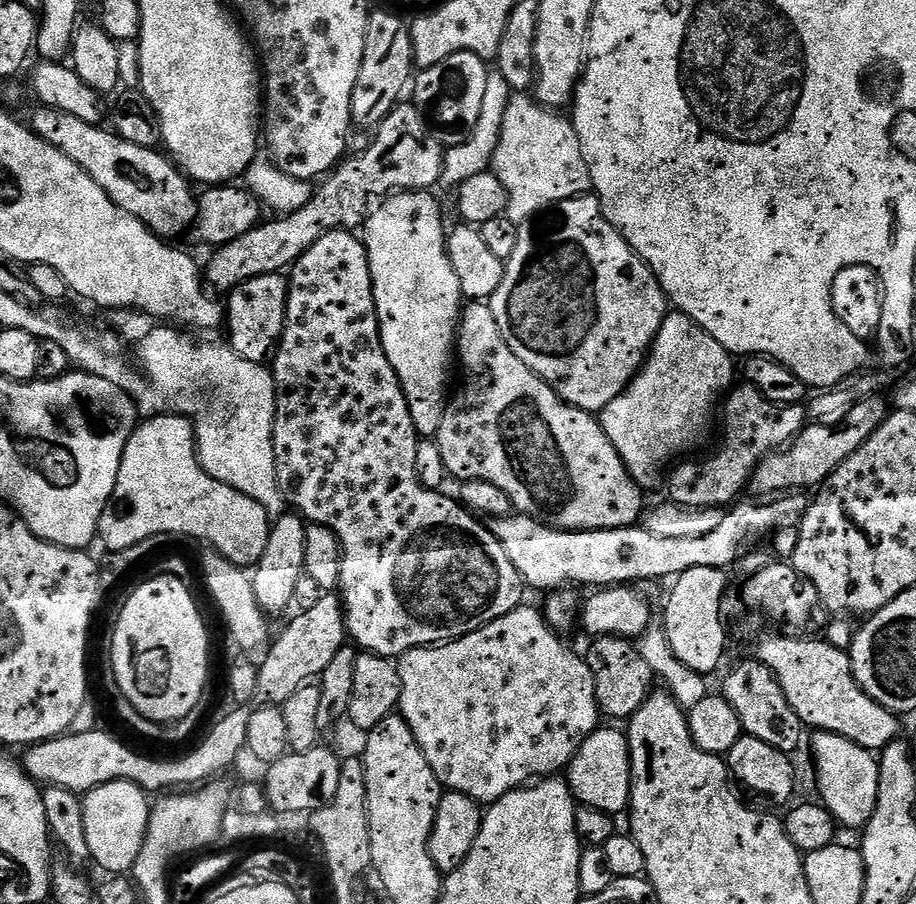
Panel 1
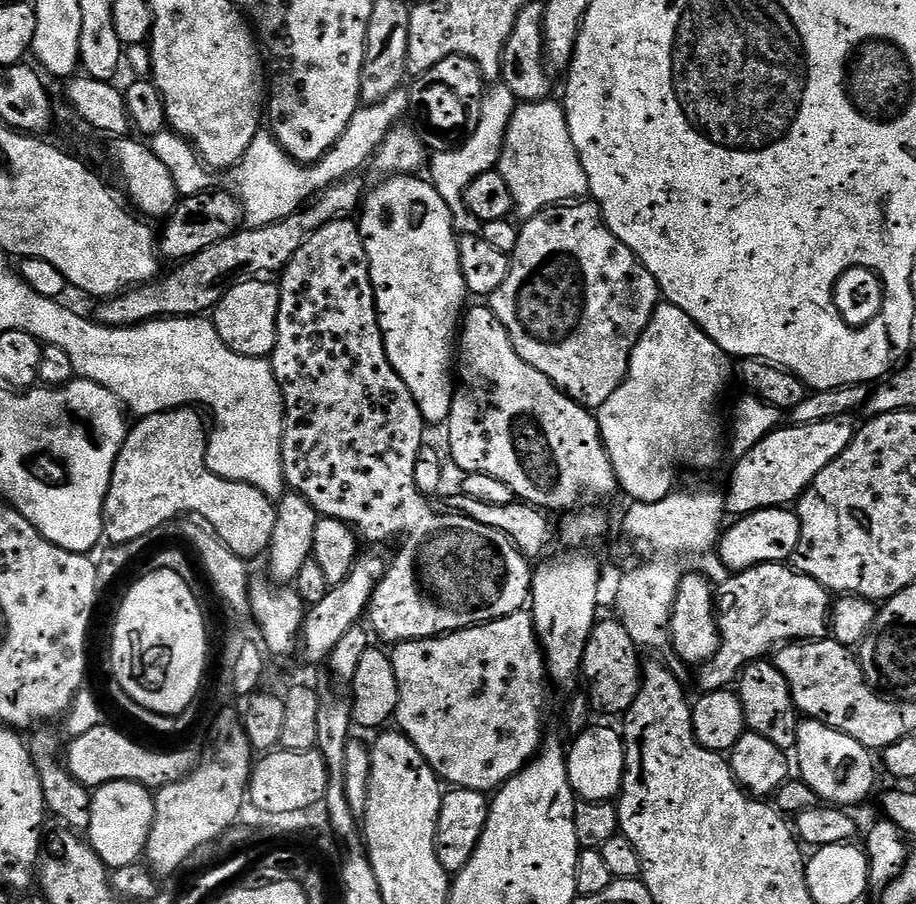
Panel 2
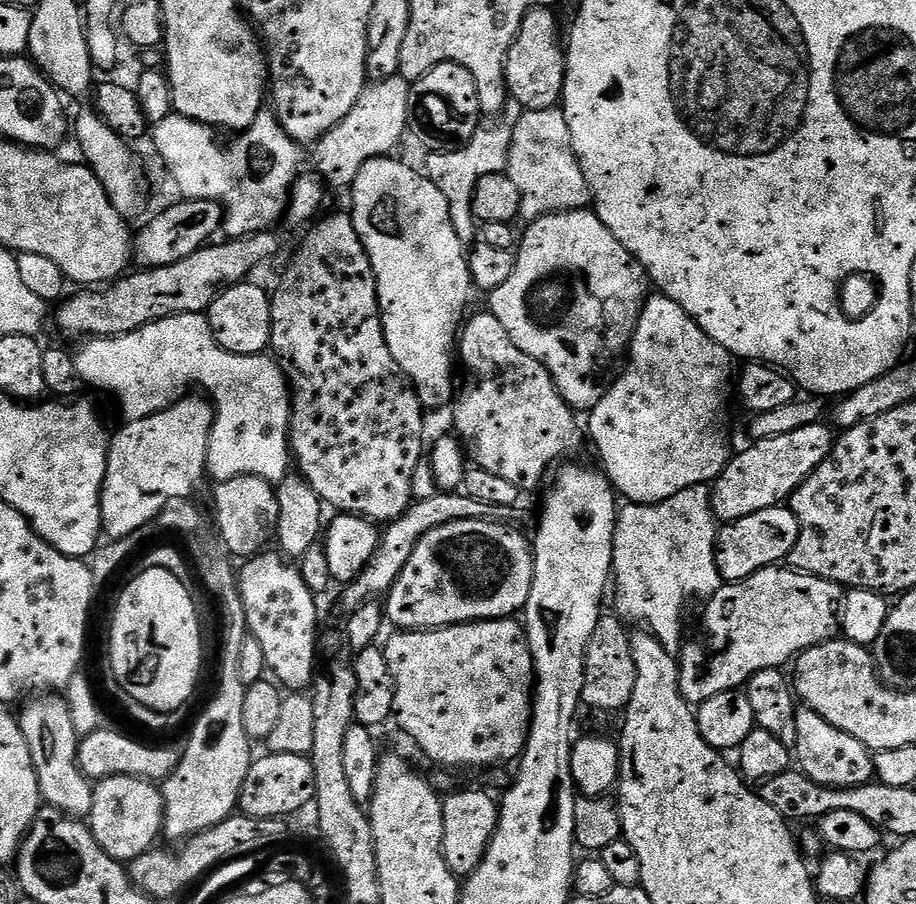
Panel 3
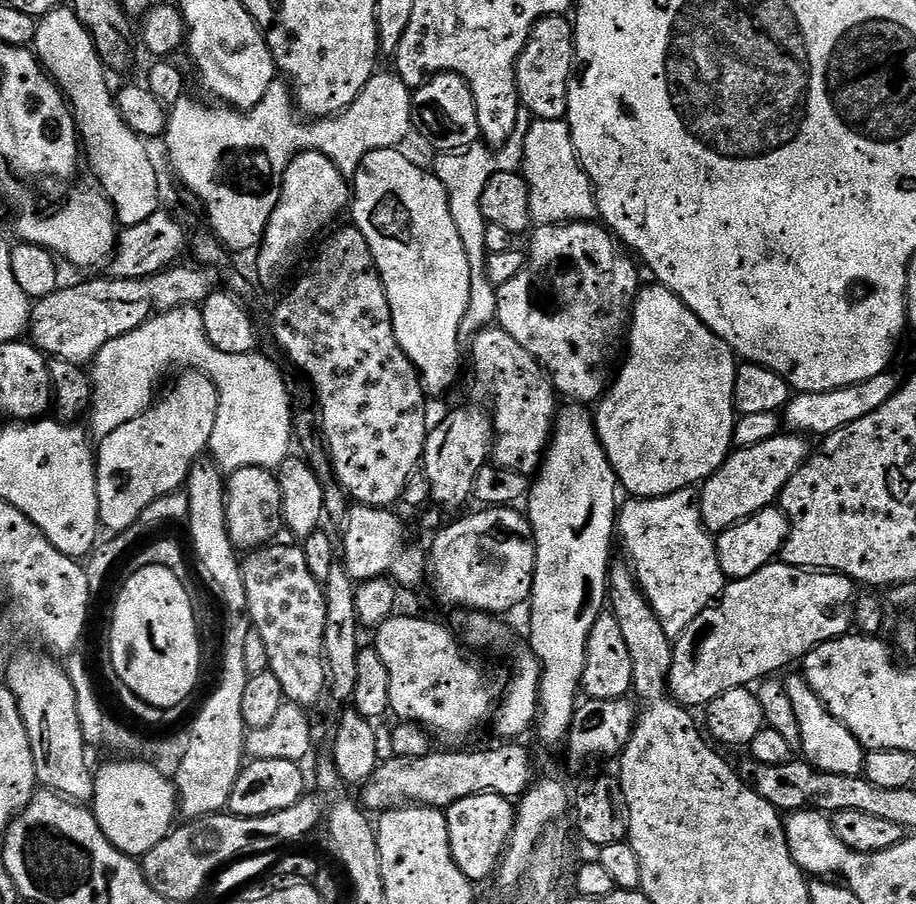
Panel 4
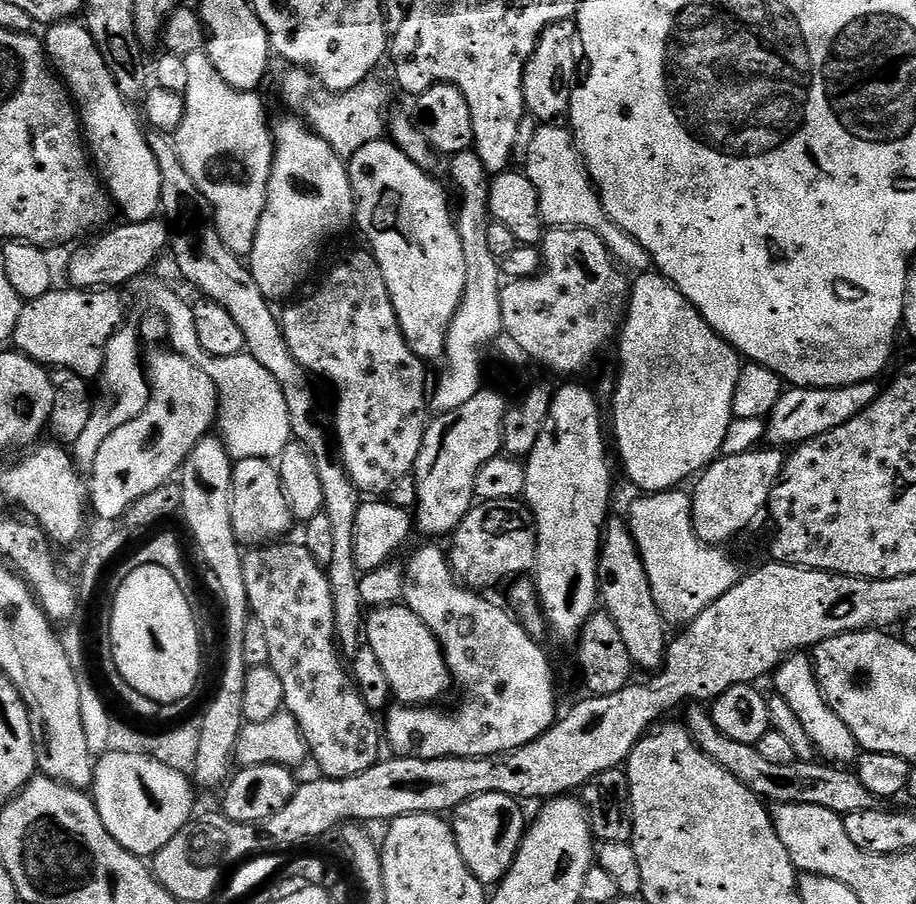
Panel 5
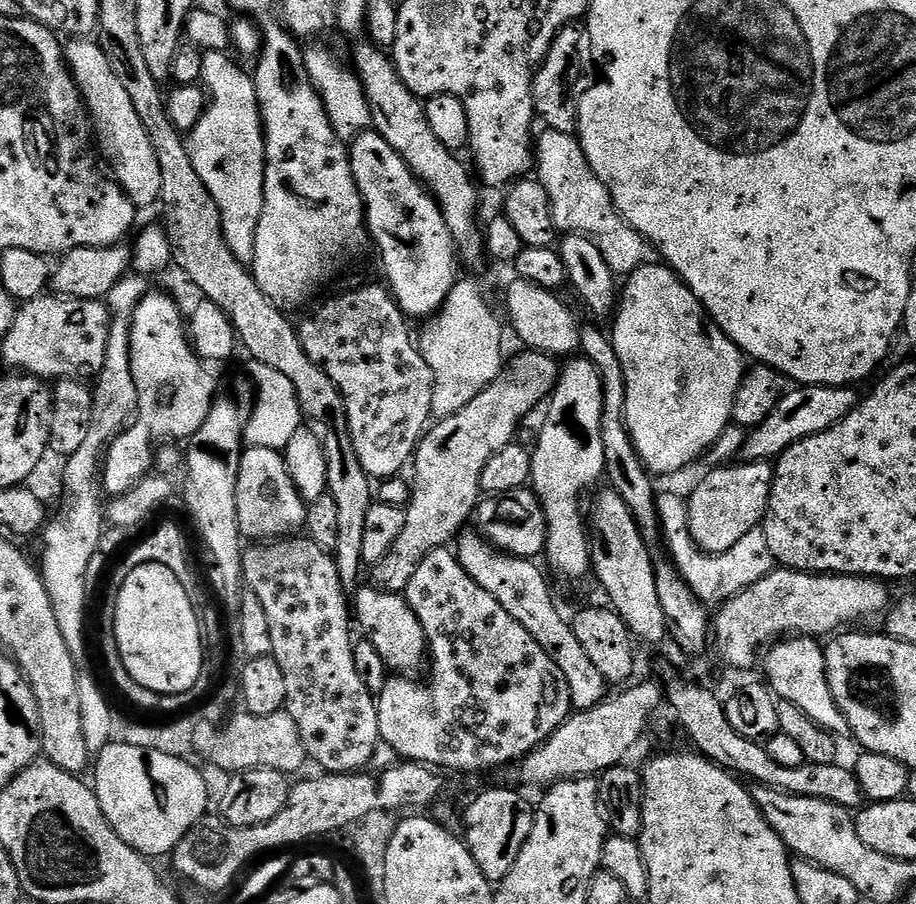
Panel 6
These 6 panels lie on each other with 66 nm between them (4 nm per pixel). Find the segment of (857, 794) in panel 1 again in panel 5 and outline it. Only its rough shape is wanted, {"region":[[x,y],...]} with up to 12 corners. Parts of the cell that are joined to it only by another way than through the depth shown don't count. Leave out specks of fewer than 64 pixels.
{"region":[[807,655],[776,669],[775,695],[825,761],[851,765],[854,734],[834,714]]}

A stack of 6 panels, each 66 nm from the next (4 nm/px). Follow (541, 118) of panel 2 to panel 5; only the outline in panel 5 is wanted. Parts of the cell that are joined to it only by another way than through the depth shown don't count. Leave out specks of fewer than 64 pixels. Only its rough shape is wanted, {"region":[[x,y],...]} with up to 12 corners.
{"region":[[544,124],[526,175],[552,228],[597,232],[625,273],[650,254],[612,223],[569,129]]}

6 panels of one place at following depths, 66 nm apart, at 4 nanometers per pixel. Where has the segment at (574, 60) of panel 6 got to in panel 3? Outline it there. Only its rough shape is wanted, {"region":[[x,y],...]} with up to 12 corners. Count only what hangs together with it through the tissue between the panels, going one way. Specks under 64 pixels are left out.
{"region":[[552,8],[529,12],[506,84],[521,109],[564,98],[566,40]]}

